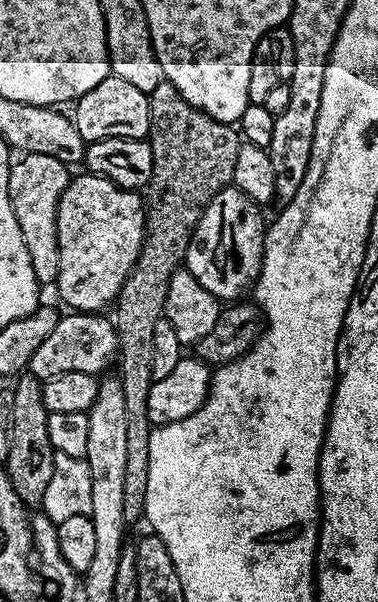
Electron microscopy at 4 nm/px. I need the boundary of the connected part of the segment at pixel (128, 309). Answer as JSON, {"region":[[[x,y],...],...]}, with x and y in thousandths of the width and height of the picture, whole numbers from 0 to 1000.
{"region":[[[439,135],[415,141],[394,154],[399,179],[399,223],[394,236],[405,248],[405,294],[384,312],[384,342],[389,346],[389,382],[378,394],[378,412],[336,457],[331,473],[315,482],[315,493],[299,505],[299,535],[315,561],[310,585],[310,626],[331,653],[331,713],[336,714],[336,751],[331,751],[331,855],[357,865],[378,855],[384,812],[394,812],[394,726],[405,704],[394,699],[394,646],[410,635],[405,626],[405,551],[415,533],[434,528],[437,493],[447,488],[447,460],[487,442],[495,415],[516,385],[516,375],[532,367],[553,334],[585,314],[614,309],[616,279],[627,276],[627,248],[638,224],[614,206],[587,204],[553,194],[532,181],[500,174],[479,154]]]}

